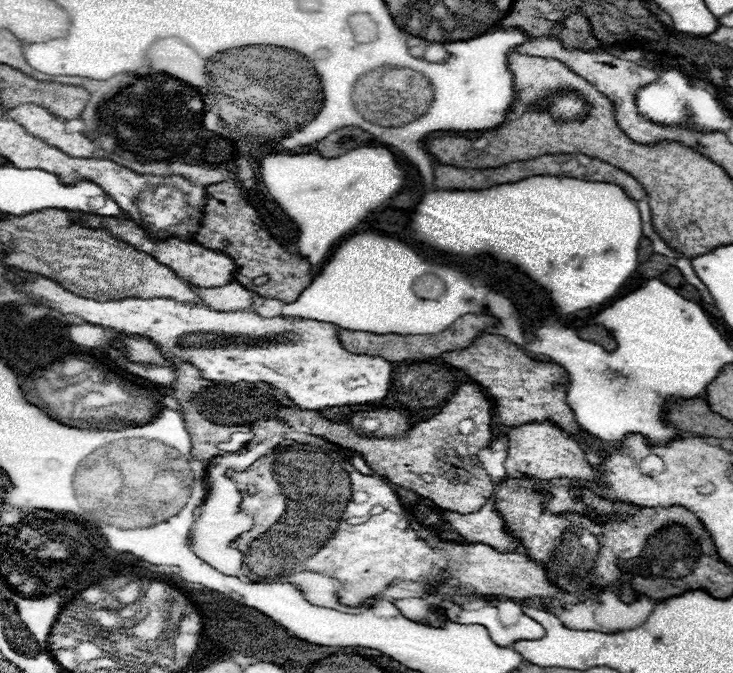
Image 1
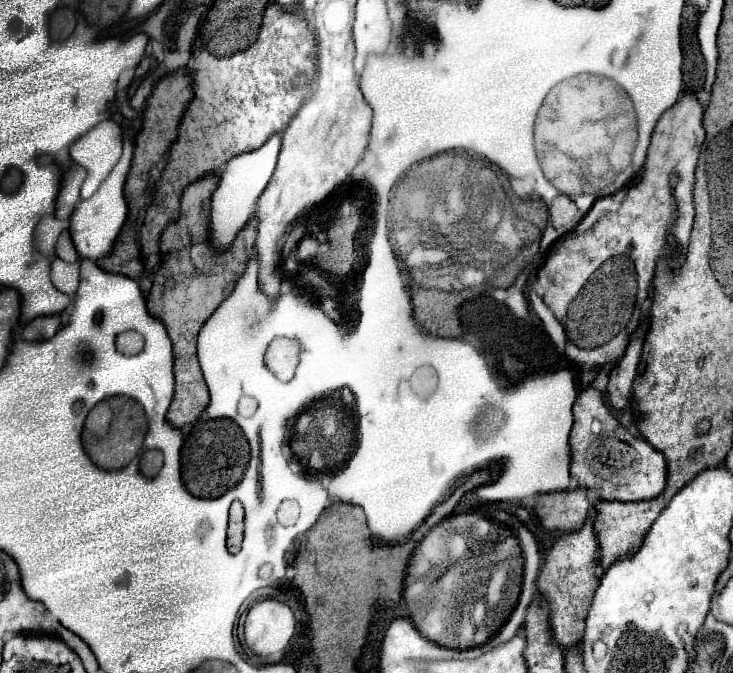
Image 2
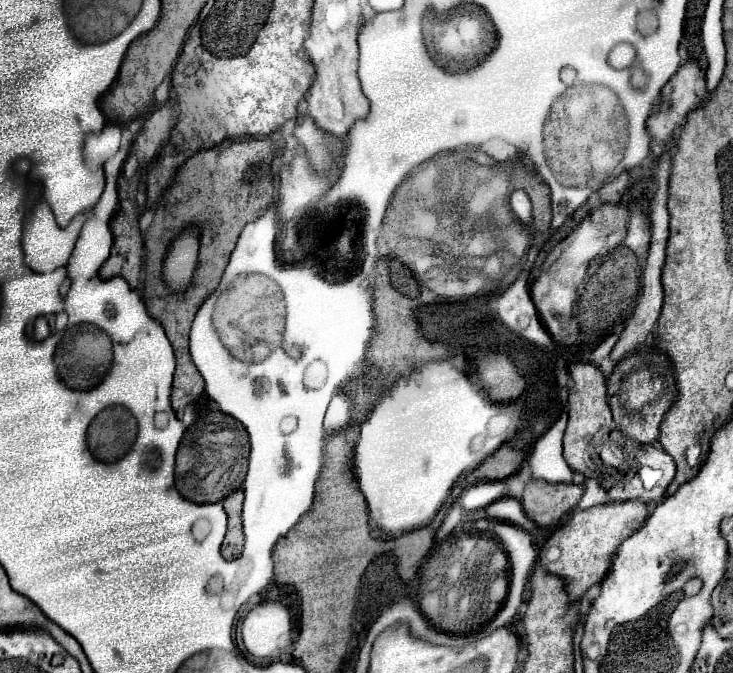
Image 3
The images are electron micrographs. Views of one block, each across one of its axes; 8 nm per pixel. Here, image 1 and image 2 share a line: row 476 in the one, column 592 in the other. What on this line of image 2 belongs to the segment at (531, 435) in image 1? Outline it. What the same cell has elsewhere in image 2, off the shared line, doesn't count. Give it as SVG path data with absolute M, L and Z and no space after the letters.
M590 510L588 520L580 530L560 536L550 548L538 576L538 594L550 608L552 640L562 648L576 646L582 640L584 618L590 608L592 596L598 588L596 556L594 556L598 550L598 540L592 532L592 522L594 522L594 510Z

